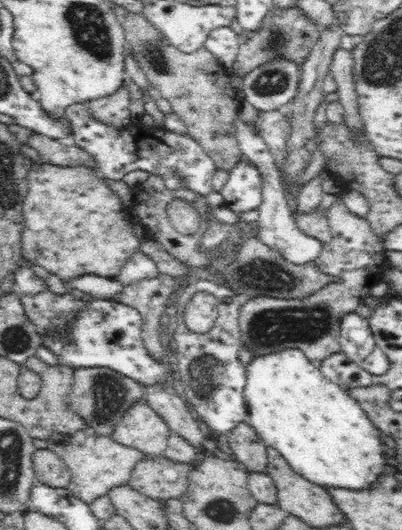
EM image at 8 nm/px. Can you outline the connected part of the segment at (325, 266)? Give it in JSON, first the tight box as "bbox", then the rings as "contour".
{"bbox":[238,196,386,362],"contour":[[[341,196],[327,209],[326,217],[332,241],[322,242],[322,251],[314,259],[314,263],[321,272],[330,276],[331,282],[304,299],[254,295],[241,305],[238,317],[241,341],[252,351],[254,358],[284,349],[298,349],[309,361],[314,362],[327,359],[331,354],[341,353],[339,333],[342,316],[356,311],[358,305],[364,303],[371,287],[382,281],[386,249],[380,236],[372,230],[370,222],[350,213]]]}

